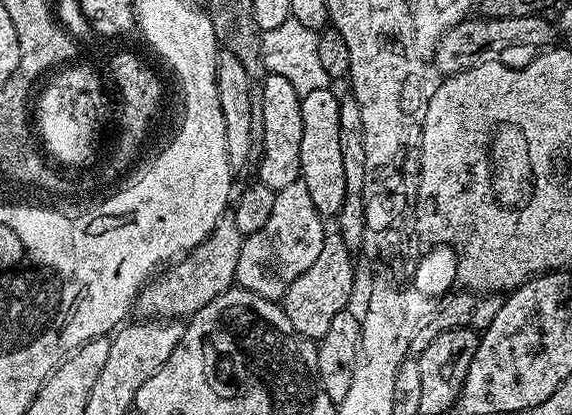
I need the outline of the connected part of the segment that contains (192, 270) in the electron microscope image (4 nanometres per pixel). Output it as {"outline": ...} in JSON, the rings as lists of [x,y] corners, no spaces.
{"outline":[[[231,216],[221,217],[205,242],[161,269],[141,286],[134,303],[135,313],[140,313],[137,315],[144,320],[187,320],[206,308],[210,300],[226,292],[235,283],[241,241],[242,235]]]}

